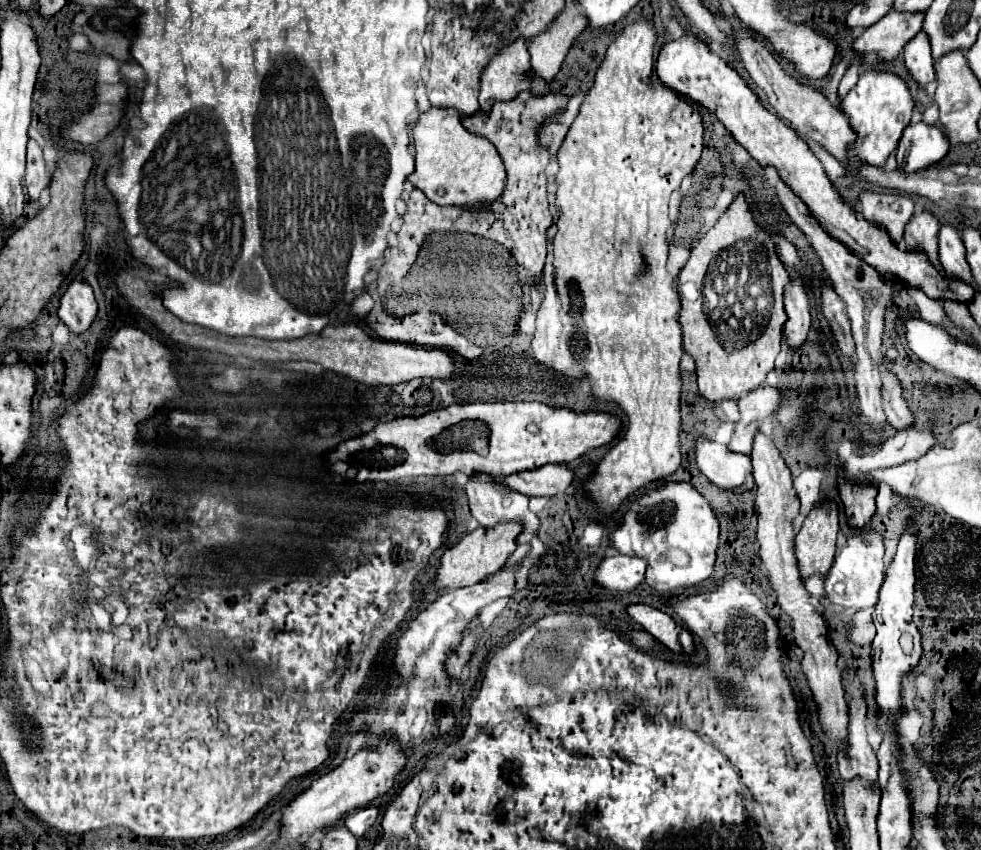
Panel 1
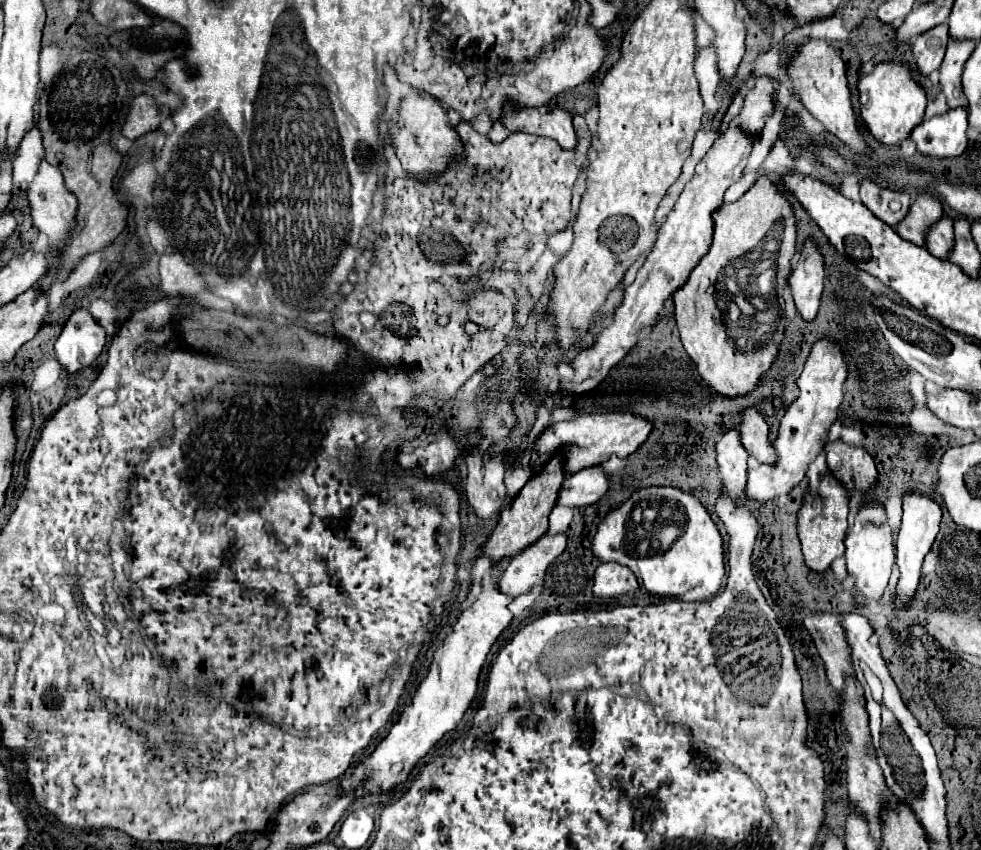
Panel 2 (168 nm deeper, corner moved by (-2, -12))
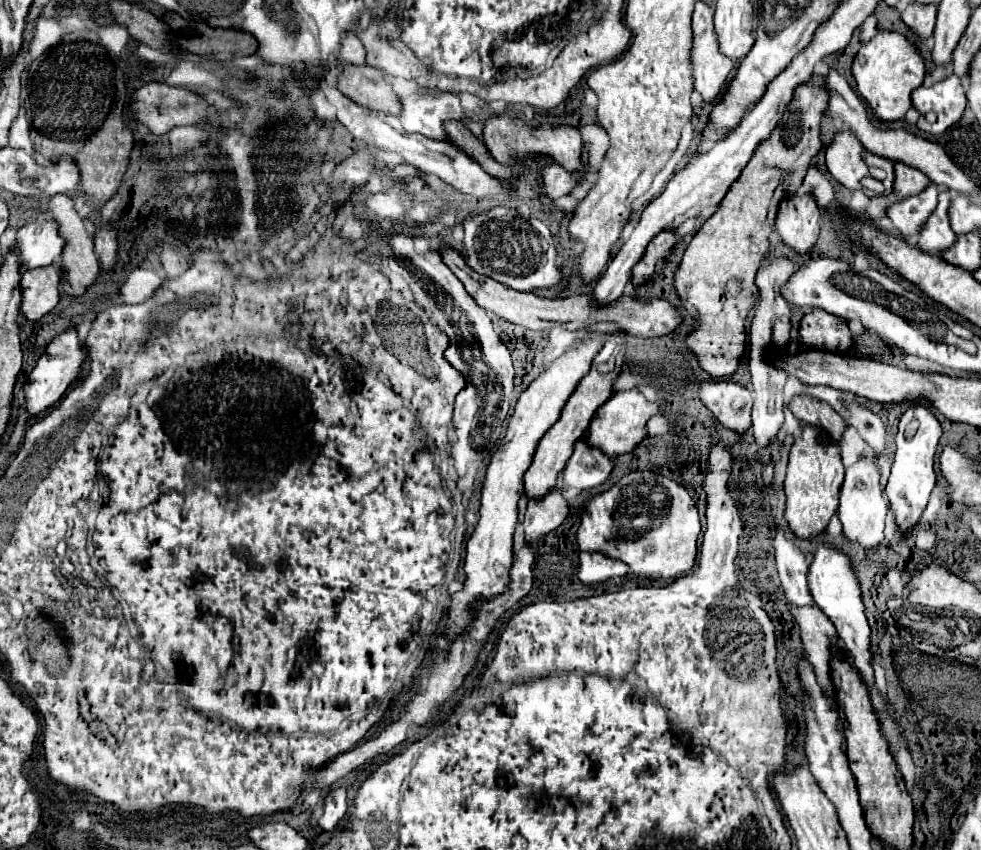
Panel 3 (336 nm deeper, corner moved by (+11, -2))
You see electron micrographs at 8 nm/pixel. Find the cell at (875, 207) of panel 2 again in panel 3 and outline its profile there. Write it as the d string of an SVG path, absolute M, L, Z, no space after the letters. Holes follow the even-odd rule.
M839 132L835 134L833 142L827 146L827 170L849 190L861 190L869 198L875 198L877 194L867 190L861 180L871 176L869 168L877 166L887 172L883 186L887 192L893 188L893 162L879 158L871 152L867 152L859 140L851 132Z

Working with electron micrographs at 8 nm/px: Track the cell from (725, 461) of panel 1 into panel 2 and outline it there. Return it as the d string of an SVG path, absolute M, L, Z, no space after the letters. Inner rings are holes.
M820 338L814 342L810 356L802 374L798 376L800 396L792 406L788 406L786 414L780 420L780 434L774 442L778 460L774 464L760 464L748 470L748 496L752 500L768 502L780 494L788 494L804 476L808 466L816 460L822 452L824 444L828 442L828 430L838 416L838 406L842 404L842 384L848 376L848 364L844 362L842 348L834 338Z

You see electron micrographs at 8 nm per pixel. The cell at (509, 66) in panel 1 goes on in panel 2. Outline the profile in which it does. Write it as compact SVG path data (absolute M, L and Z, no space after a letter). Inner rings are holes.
M508 106L508 110L504 110L502 118L492 126L488 138L494 144L498 144L514 132L528 132L534 136L552 138L564 150L574 150L578 146L578 136L572 128L572 116L560 108L516 110L514 106Z

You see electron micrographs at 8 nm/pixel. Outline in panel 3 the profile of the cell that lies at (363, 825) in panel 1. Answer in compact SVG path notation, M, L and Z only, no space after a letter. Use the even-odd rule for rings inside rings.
M335 788L329 792L329 796L325 798L325 810L323 810L323 816L319 818L319 826L327 832L335 832L339 822L347 816L347 792L345 788Z

